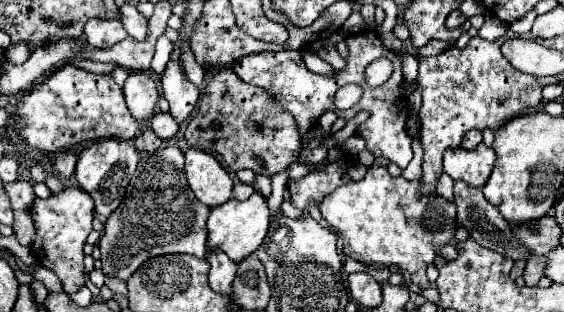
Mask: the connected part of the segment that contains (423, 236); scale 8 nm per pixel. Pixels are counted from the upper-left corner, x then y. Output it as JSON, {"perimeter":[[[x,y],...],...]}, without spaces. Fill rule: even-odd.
{"perimeter":[[[377,165],[367,169],[365,179],[349,181],[329,193],[319,211],[341,235],[347,257],[367,265],[407,271],[411,281],[423,289],[427,289],[425,269],[439,255],[439,249],[453,241],[457,225],[455,203],[441,195],[419,195],[419,181],[391,177],[387,167]]]}

